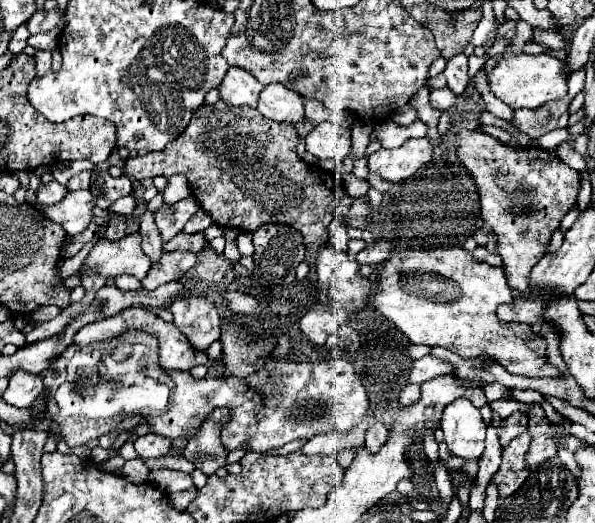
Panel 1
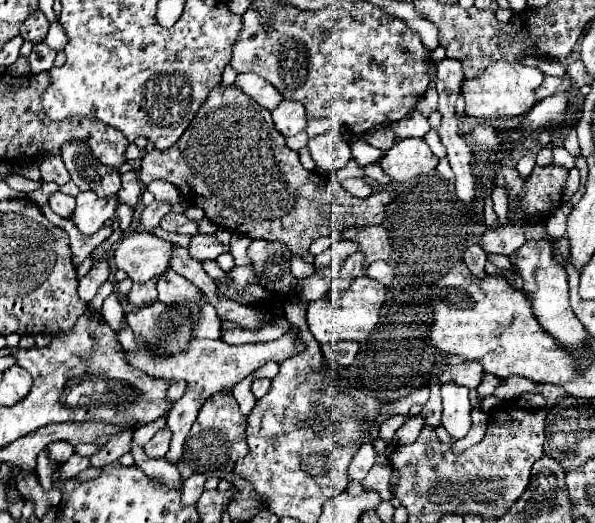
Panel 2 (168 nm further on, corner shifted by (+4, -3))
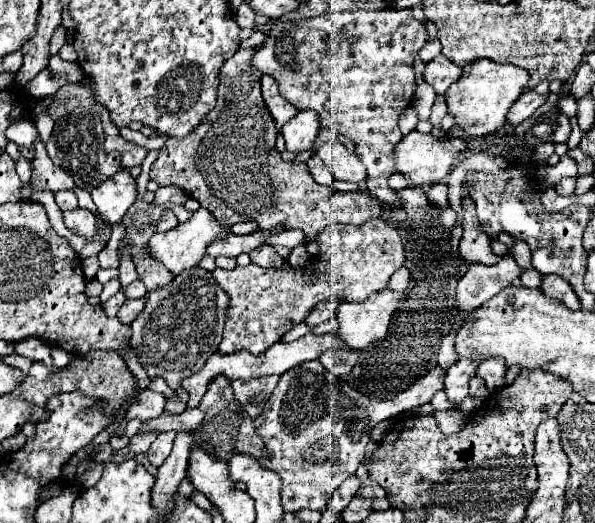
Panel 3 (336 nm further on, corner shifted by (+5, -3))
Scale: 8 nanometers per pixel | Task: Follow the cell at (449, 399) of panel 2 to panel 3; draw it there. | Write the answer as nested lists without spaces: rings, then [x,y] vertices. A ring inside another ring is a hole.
[[[460,357],[448,371],[444,377],[444,393],[448,395],[448,401],[454,407],[460,407],[460,403],[468,397],[468,379],[474,375],[478,361],[482,361],[484,357],[476,357],[476,359],[464,359]]]

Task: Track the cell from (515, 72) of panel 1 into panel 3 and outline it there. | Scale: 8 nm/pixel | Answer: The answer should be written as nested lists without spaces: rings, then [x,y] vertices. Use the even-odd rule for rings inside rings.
[[[476,59],[474,63],[464,67],[462,77],[456,83],[452,83],[446,91],[448,113],[454,115],[456,125],[468,137],[490,135],[502,125],[506,125],[506,115],[514,101],[528,89],[528,81],[528,71],[516,65],[498,65],[490,59]]]

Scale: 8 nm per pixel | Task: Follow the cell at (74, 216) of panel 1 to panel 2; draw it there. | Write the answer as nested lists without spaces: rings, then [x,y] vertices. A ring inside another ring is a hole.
[[[81,191],[77,195],[77,209],[71,221],[83,235],[93,235],[103,227],[107,219],[115,215],[117,205],[119,205],[117,195],[101,199],[93,191]]]

